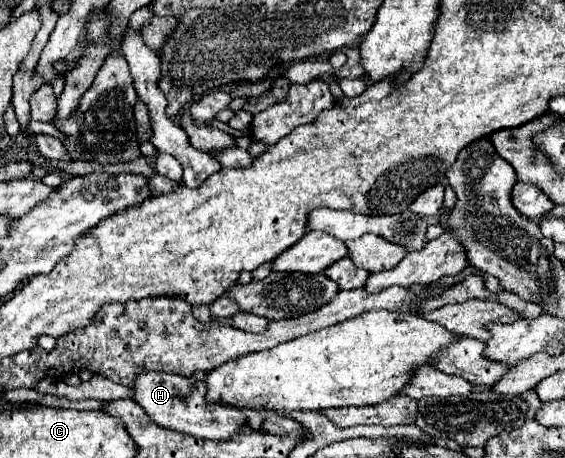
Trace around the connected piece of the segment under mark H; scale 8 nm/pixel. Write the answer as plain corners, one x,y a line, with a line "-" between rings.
150,371
144,375
136,375
136,383
132,385
132,399
146,411
146,415
160,427
168,427
192,437
228,441
232,439
244,425
248,425
248,417
234,407
224,405
208,405
204,395
204,381
194,381
190,377
172,375
164,371

